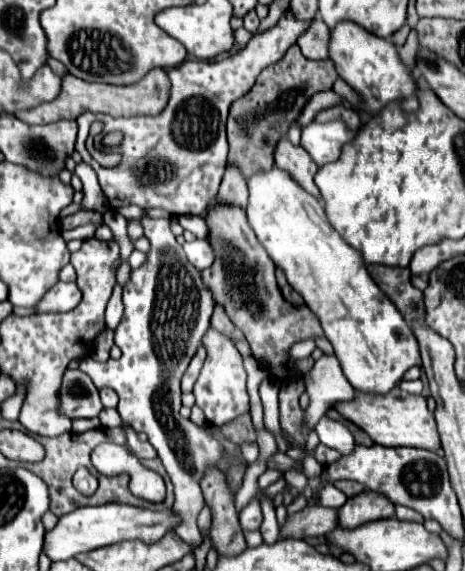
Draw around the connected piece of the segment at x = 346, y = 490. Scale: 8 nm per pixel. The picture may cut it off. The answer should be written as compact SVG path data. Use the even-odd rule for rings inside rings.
M339 480L339 482L335 482L335 486L345 494L345 496L357 496L357 494L361 494L365 488L361 486L361 484L357 484L357 482L349 482L349 480Z

